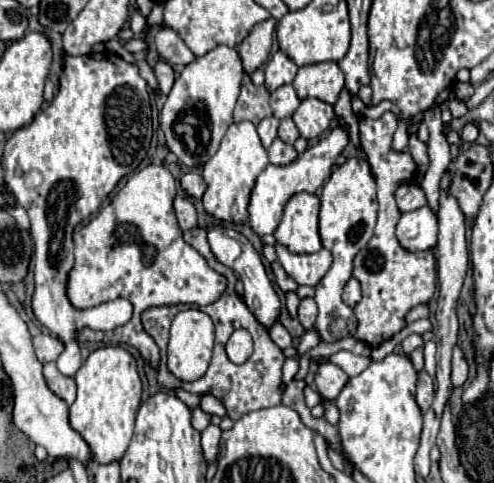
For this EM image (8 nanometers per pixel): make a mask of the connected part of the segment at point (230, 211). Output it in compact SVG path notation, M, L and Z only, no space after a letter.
M250 122L232 124L218 148L218 152L204 164L202 176L206 182L206 192L202 198L204 210L208 216L220 222L248 224L248 200L256 184L258 174L268 166L268 154L260 144L256 126Z

